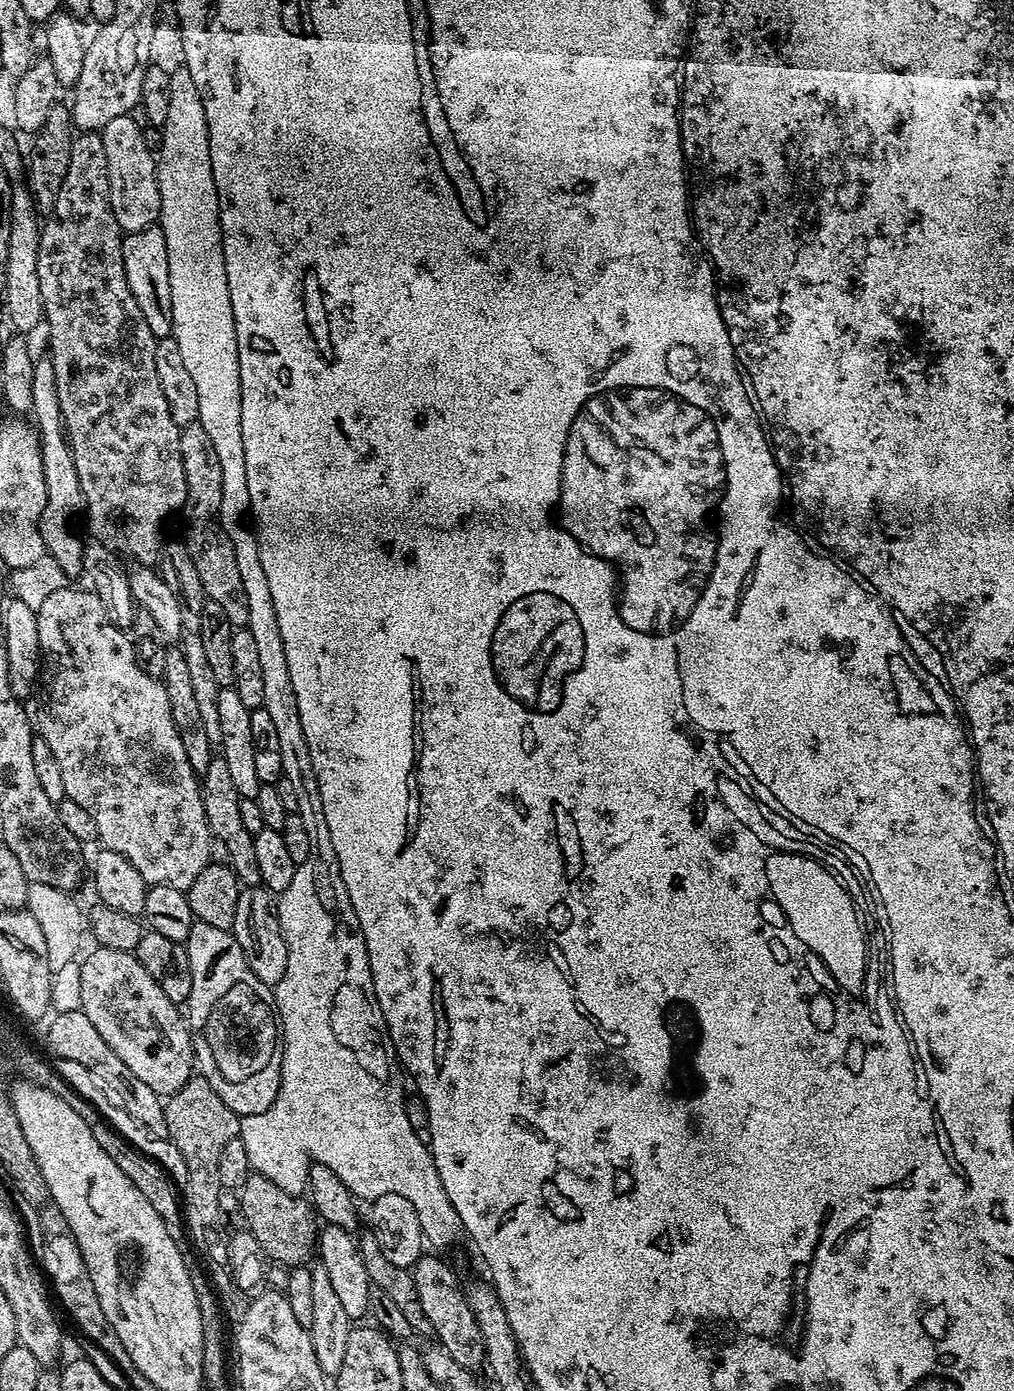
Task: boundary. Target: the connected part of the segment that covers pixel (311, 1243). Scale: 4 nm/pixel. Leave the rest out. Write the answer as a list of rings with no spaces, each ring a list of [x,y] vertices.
[[[253,1172],[238,1190],[240,1212],[247,1231],[260,1243],[260,1251],[269,1261],[277,1260],[291,1270],[309,1263],[318,1248],[318,1217],[303,1195],[291,1196],[282,1186],[274,1186],[270,1178]]]

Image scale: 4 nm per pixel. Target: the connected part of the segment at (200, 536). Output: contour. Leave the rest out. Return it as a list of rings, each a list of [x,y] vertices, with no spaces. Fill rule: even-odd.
[[[197,422],[180,430],[180,449],[182,450],[182,470],[186,470],[186,502],[182,509],[182,517],[188,525],[184,528],[183,543],[188,549],[190,558],[194,558],[194,566],[202,577],[204,595],[207,599],[218,602],[226,618],[230,618],[233,629],[243,628],[248,623],[246,618],[246,589],[242,587],[242,577],[238,575],[238,561],[234,559],[234,546],[220,525],[220,503],[222,502],[222,466],[218,463],[218,454],[214,445],[206,435],[206,430]]]

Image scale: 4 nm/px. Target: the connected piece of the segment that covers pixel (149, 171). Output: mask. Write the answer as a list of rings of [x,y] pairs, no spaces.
[[[129,114],[113,118],[100,129],[102,146],[106,146],[106,170],[110,182],[110,206],[121,233],[138,232],[153,227],[160,219],[162,198],[156,177],[157,157],[148,149],[148,140],[140,129],[141,121]]]

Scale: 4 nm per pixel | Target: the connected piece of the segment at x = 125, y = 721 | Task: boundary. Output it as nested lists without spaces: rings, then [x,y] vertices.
[[[69,586],[57,590],[42,602],[42,606],[36,611],[38,618],[38,646],[40,647],[40,659],[42,671],[38,677],[39,687],[44,687],[44,705],[40,708],[40,717],[35,717],[34,728],[39,739],[45,740],[54,750],[54,758],[58,758],[58,767],[62,770],[62,782],[64,783],[64,795],[67,799],[78,802],[90,818],[94,818],[96,835],[103,847],[122,854],[130,862],[134,862],[134,870],[142,874],[144,881],[149,886],[161,884],[162,886],[174,886],[174,890],[187,892],[190,886],[194,886],[194,878],[202,874],[202,870],[210,863],[210,842],[213,837],[208,830],[206,814],[200,797],[201,781],[195,770],[187,761],[185,747],[175,729],[174,719],[171,718],[170,699],[163,683],[157,677],[146,674],[142,666],[136,661],[136,650],[129,633],[125,629],[114,626],[110,618],[106,618],[106,606],[96,597],[95,592]]]

